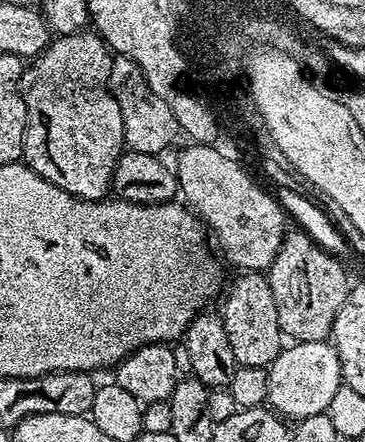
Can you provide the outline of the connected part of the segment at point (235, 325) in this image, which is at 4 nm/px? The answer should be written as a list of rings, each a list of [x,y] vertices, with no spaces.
[[[242,271],[233,280],[233,285],[224,293],[225,308],[220,309],[223,326],[227,326],[227,339],[231,341],[231,351],[235,353],[235,362],[239,366],[259,366],[268,368],[273,359],[281,353],[283,333],[279,326],[279,314],[275,311],[275,294],[271,294],[269,277],[264,271]]]

